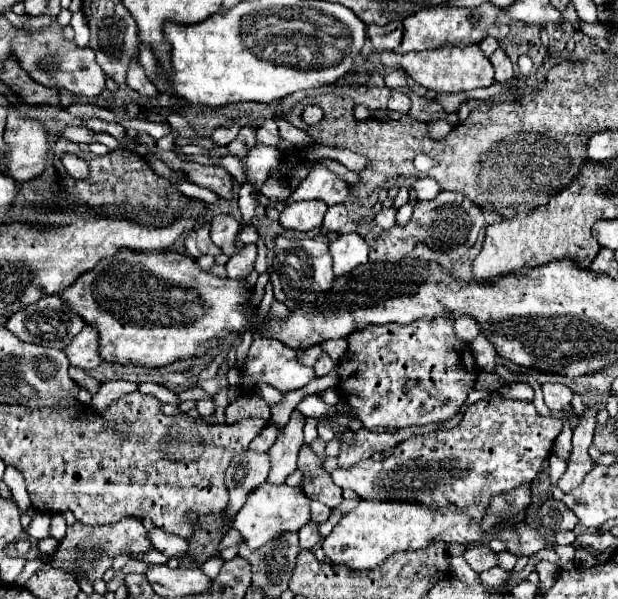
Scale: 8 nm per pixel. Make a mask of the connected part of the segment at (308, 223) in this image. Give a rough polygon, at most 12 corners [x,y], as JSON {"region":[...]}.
{"region":[[288,201],[280,223],[292,231],[322,225],[324,201]]}

